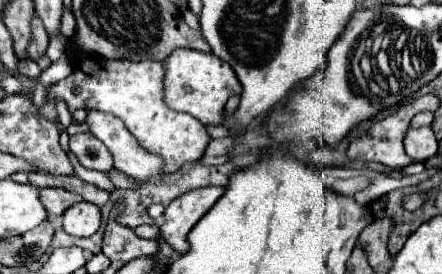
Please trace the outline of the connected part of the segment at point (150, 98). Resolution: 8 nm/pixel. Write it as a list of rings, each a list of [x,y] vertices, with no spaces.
[[[94,56],[80,57],[76,60],[74,73],[64,81],[52,85],[48,95],[48,103],[40,109],[40,115],[54,119],[54,99],[60,97],[66,101],[70,111],[76,109],[98,109],[104,113],[112,113],[120,117],[126,129],[136,137],[142,149],[156,153],[164,159],[164,173],[176,173],[184,163],[200,161],[210,135],[206,127],[186,115],[178,113],[164,103],[164,63],[158,61],[103,61]]]

